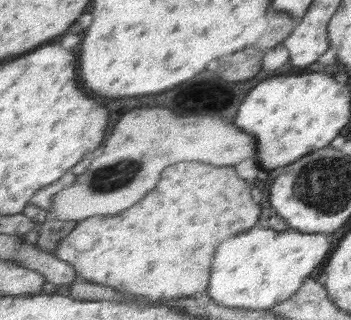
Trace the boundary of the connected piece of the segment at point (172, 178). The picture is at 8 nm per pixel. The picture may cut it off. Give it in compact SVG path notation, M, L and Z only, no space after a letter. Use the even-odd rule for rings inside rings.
M186 161L172 165L172 169L164 173L160 189L152 189L152 193L148 193L140 205L132 205L128 213L92 216L77 222L75 228L53 249L53 254L73 265L78 279L113 287L123 294L152 301L190 298L208 287L218 241L222 243L224 239L252 229L258 217L260 207L250 197L250 183L236 175L234 166L212 167L208 163Z

